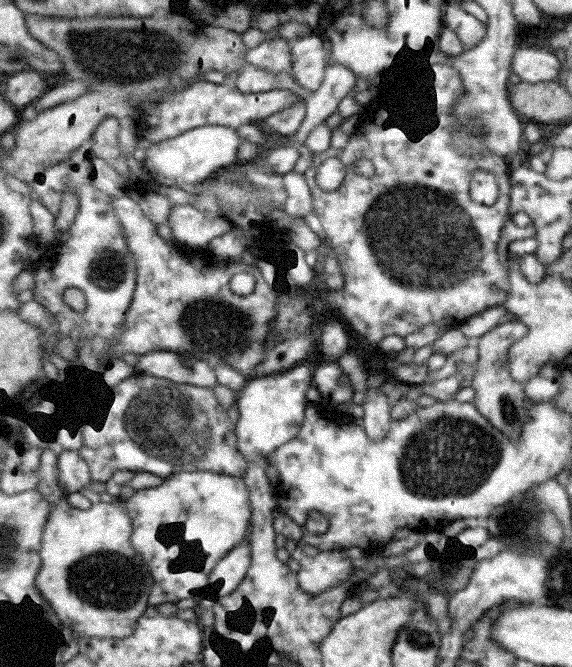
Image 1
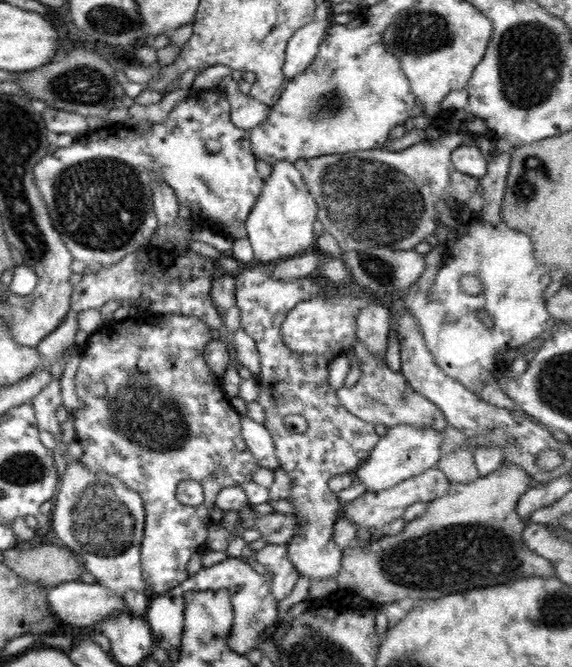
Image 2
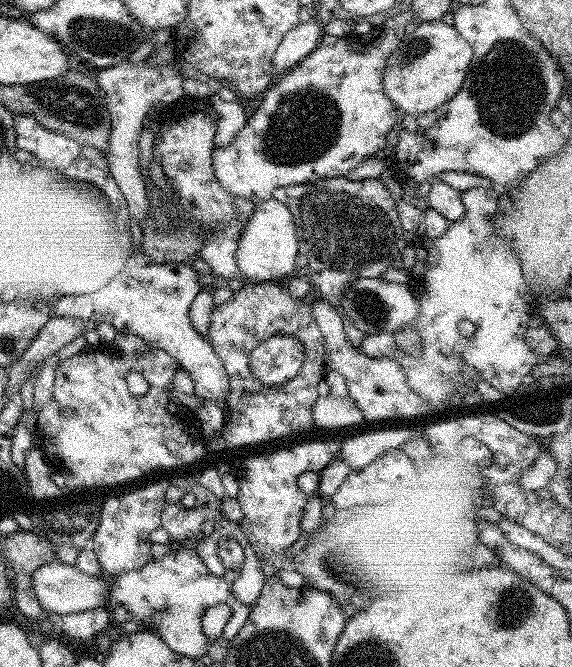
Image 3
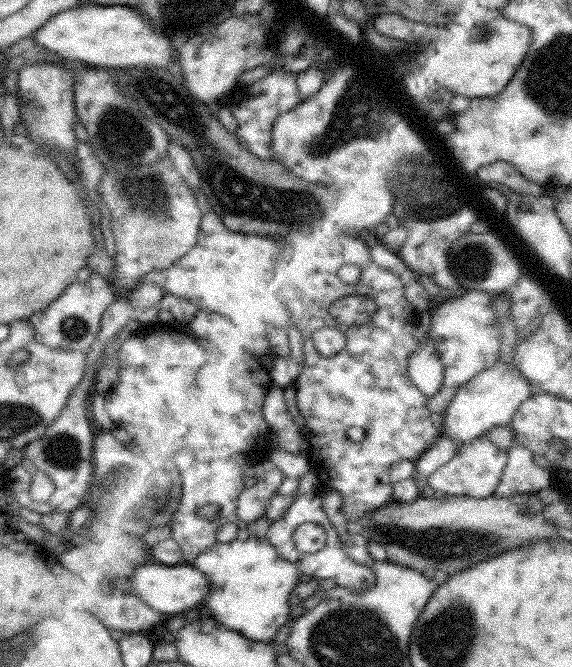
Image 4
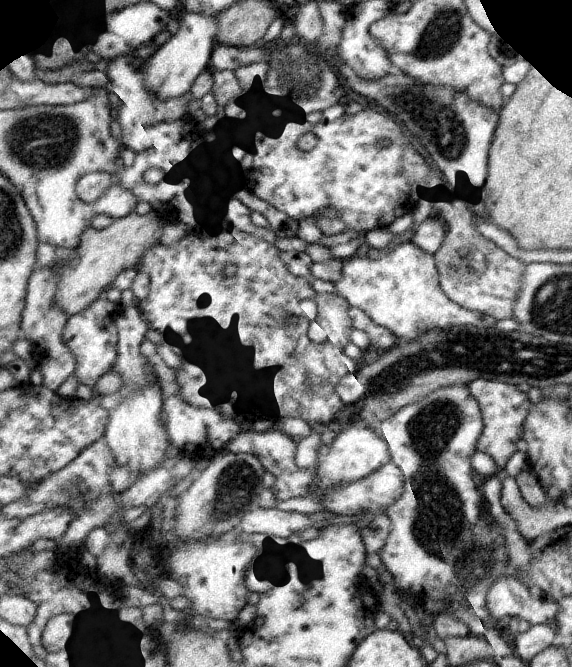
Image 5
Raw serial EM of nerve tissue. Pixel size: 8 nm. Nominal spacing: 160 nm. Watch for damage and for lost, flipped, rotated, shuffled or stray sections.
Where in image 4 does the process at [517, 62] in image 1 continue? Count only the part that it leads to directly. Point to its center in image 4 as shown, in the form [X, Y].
[167, 590]

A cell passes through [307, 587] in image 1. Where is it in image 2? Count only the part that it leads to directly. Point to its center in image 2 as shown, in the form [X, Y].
[244, 113]

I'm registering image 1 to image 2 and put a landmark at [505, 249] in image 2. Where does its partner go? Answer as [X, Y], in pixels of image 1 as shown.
[43, 360]

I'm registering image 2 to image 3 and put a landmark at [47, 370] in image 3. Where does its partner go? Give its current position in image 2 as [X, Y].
[75, 352]

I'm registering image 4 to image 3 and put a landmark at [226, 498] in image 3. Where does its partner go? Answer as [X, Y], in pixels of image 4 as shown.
[308, 490]

